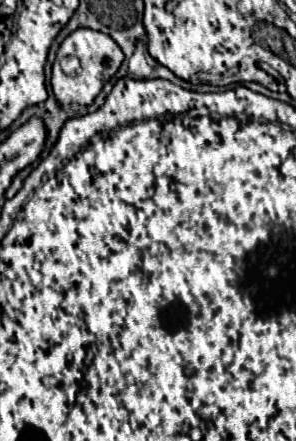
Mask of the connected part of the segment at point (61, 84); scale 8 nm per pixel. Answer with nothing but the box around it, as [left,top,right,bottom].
[51,28,125,106]

